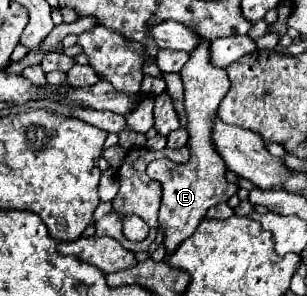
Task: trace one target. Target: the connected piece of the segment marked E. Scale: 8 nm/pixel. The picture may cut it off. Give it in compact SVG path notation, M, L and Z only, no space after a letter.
M200 40L198 48L190 56L188 64L182 68L180 76L184 82L184 106L188 114L188 148L190 148L190 162L178 164L167 158L157 159L150 162L148 176L158 180L162 184L162 206L158 216L158 226L164 234L164 246L166 252L174 252L186 238L190 238L196 230L196 226L202 222L208 208L226 202L238 188L234 184L228 184L224 174L224 160L220 154L216 154L212 146L212 122L218 112L218 104L230 90L230 80L226 70L216 68L210 64L210 42Z

